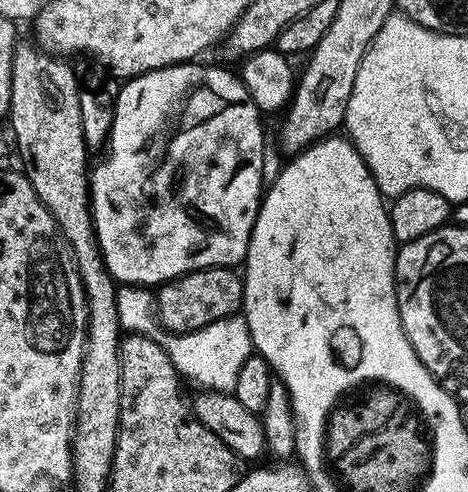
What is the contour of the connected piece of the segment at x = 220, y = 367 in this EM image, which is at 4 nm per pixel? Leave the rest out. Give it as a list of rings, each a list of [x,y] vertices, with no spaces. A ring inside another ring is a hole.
[[[241,314],[229,315],[227,319],[203,327],[197,332],[196,337],[190,333],[183,334],[181,338],[174,333],[167,334],[165,337],[167,338],[164,339],[165,349],[173,357],[174,366],[179,372],[187,380],[195,379],[196,382],[202,383],[198,385],[203,388],[216,391],[233,392],[240,367],[252,354],[250,330]],[[178,350],[182,350],[179,355],[177,355]]]

